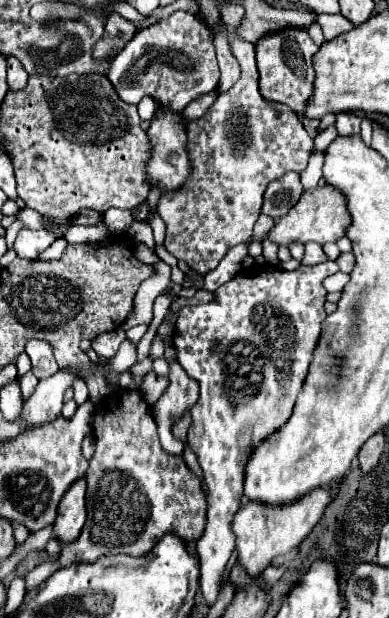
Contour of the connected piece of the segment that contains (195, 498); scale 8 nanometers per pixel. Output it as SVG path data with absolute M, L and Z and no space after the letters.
M114 391L106 399L102 399L96 405L94 421L94 441L96 451L90 459L90 467L84 475L88 491L86 491L86 507L88 507L88 519L82 529L82 535L78 541L64 545L60 559L56 563L42 563L30 573L26 573L26 591L38 587L42 581L46 581L56 569L68 567L72 563L94 563L98 557L108 553L124 553L130 557L142 557L146 555L166 533L176 533L180 539L196 541L200 539L206 523L204 515L204 491L200 479L186 467L184 459L180 455L168 455L160 441L156 431L156 421L150 413L150 407L142 399L138 391Z

